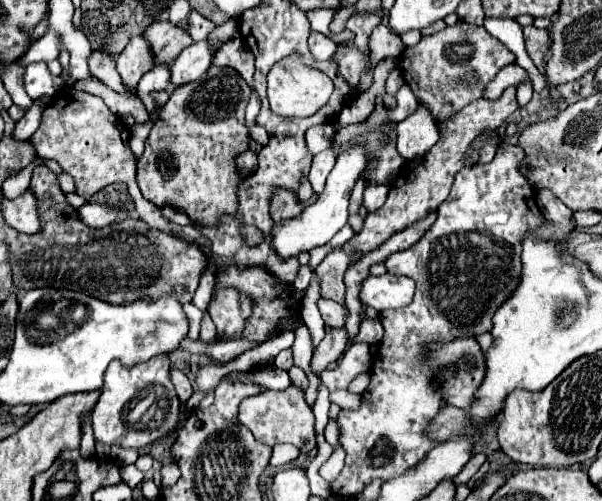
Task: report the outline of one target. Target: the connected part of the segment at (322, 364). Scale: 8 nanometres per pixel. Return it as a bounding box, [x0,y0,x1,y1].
[312,328,348,374]

